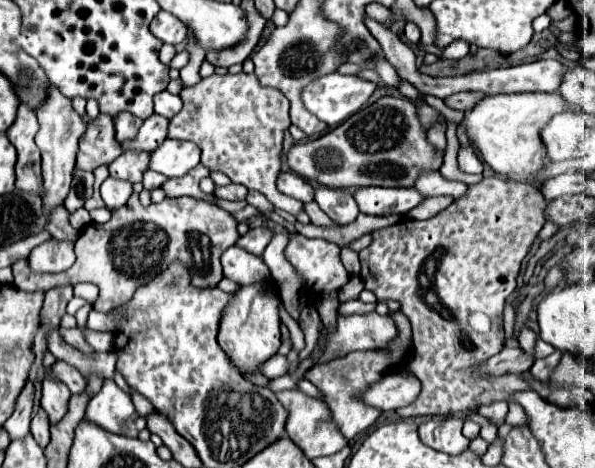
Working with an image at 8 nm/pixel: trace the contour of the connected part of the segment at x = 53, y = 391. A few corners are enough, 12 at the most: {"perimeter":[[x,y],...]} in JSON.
{"perimeter":[[55,379],[43,381],[41,407],[57,425],[71,393]]}

